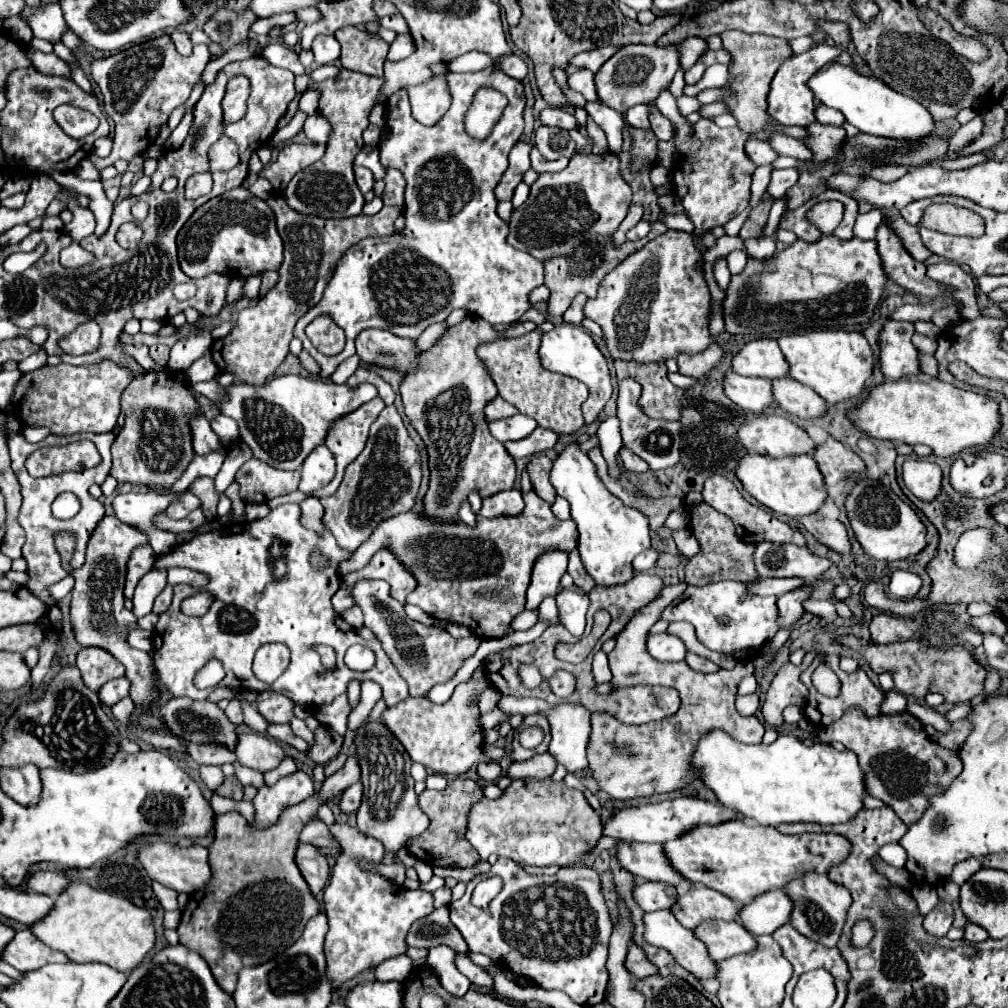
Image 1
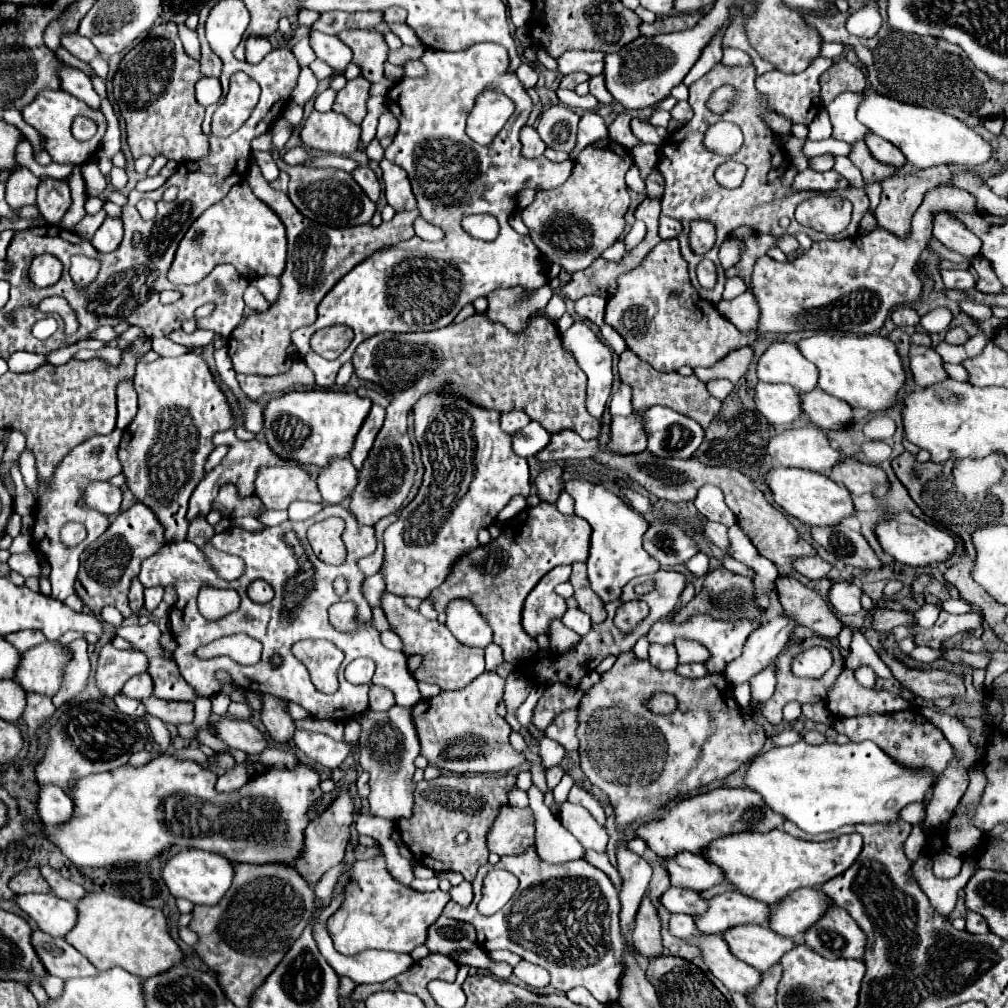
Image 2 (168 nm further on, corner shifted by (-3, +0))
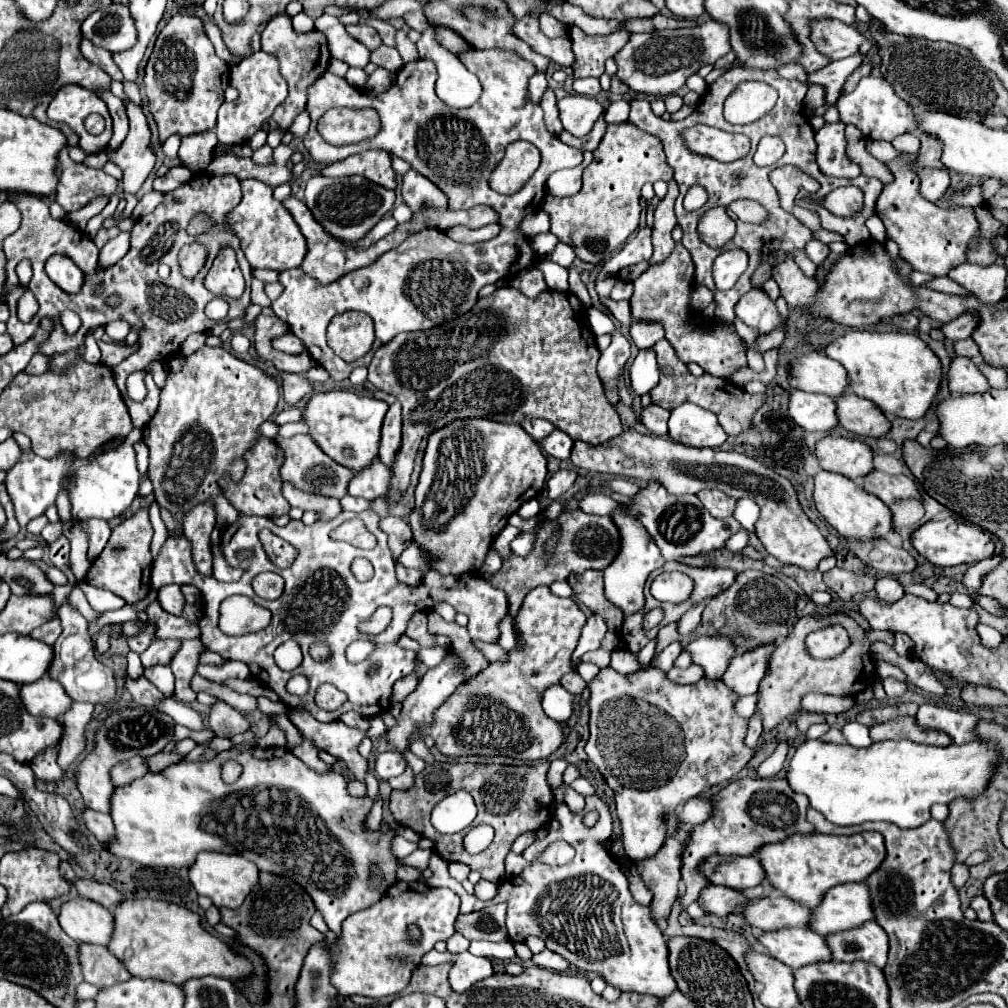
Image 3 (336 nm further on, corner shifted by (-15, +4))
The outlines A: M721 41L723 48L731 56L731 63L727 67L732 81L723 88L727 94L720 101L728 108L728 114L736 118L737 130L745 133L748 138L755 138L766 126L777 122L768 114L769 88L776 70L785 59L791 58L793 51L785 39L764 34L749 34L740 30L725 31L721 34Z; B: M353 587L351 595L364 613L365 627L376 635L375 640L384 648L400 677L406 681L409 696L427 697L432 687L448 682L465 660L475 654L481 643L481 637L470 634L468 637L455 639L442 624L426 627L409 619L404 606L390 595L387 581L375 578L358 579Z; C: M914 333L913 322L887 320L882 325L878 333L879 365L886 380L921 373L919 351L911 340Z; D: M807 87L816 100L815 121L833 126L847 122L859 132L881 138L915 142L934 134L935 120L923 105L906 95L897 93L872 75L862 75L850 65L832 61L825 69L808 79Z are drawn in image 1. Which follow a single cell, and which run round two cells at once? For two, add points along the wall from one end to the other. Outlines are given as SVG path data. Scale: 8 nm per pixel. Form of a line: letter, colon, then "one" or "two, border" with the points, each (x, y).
A: one
B: one
C: one
D: two, border (816, 102), (818, 101), (826, 106), (835, 108), (844, 117), (845, 121)

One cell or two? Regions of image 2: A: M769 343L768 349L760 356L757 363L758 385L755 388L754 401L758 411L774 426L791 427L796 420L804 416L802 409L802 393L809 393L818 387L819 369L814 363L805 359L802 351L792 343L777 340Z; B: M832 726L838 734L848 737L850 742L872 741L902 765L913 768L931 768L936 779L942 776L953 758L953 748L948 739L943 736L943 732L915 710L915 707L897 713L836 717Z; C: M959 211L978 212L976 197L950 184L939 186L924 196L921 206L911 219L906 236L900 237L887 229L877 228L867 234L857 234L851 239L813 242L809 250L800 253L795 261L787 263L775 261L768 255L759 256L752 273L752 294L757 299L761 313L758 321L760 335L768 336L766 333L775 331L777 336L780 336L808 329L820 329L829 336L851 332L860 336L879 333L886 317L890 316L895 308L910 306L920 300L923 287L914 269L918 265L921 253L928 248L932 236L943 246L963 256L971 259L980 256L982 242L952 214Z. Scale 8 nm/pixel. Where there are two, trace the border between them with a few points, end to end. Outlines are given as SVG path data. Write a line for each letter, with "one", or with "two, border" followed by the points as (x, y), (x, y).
A: two, border (759, 380), (788, 383), (799, 394)
B: one
C: two, border (951, 212), (948, 209), (940, 209), (932, 216), (932, 235)

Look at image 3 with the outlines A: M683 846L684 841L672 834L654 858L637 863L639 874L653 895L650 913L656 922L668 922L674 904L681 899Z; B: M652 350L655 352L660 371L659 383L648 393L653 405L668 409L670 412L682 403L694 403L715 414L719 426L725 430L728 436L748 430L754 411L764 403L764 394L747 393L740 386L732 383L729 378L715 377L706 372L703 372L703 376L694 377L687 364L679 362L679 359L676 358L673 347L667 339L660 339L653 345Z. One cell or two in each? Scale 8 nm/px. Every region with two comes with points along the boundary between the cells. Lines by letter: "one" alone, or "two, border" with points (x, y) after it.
A: one
B: one

